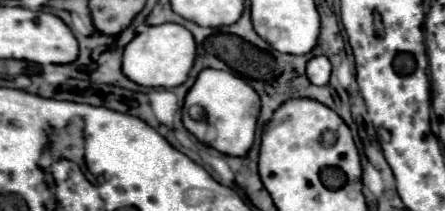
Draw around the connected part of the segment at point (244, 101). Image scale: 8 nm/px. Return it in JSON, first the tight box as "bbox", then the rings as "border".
{"bbox":[182,69,260,157],"border":[[[204,69],[204,71],[200,71],[194,87],[186,95],[184,111],[188,111],[190,105],[200,105],[206,111],[206,121],[194,121],[188,117],[188,113],[184,113],[184,117],[182,117],[184,127],[200,143],[204,143],[224,155],[242,157],[248,153],[248,149],[254,143],[256,121],[260,115],[260,97],[248,83],[244,83],[240,77],[226,73],[226,71]]]}

